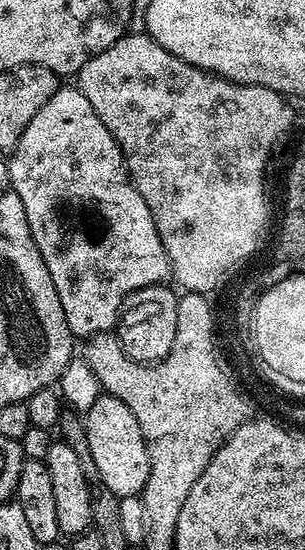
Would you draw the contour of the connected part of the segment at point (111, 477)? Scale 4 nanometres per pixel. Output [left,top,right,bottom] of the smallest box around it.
[83,395,149,498]

